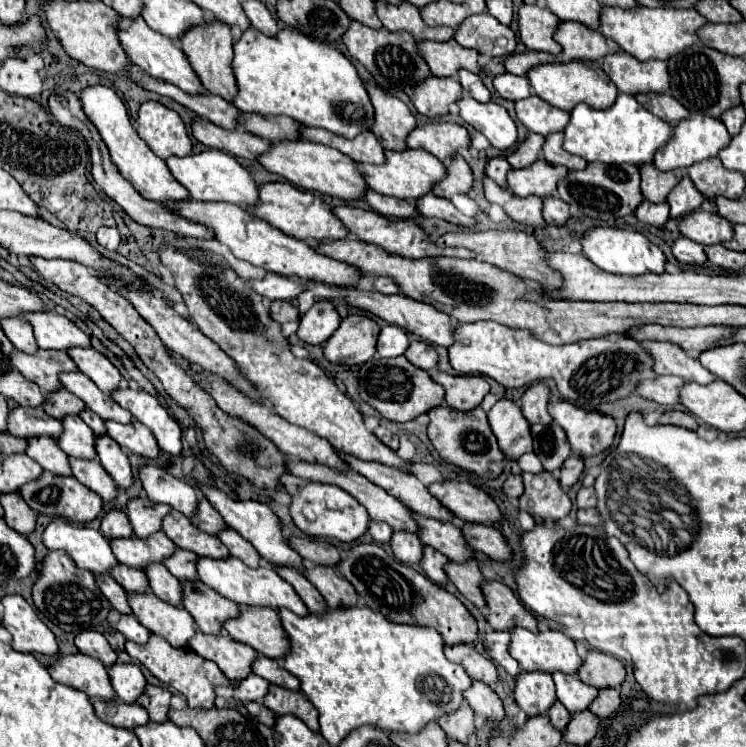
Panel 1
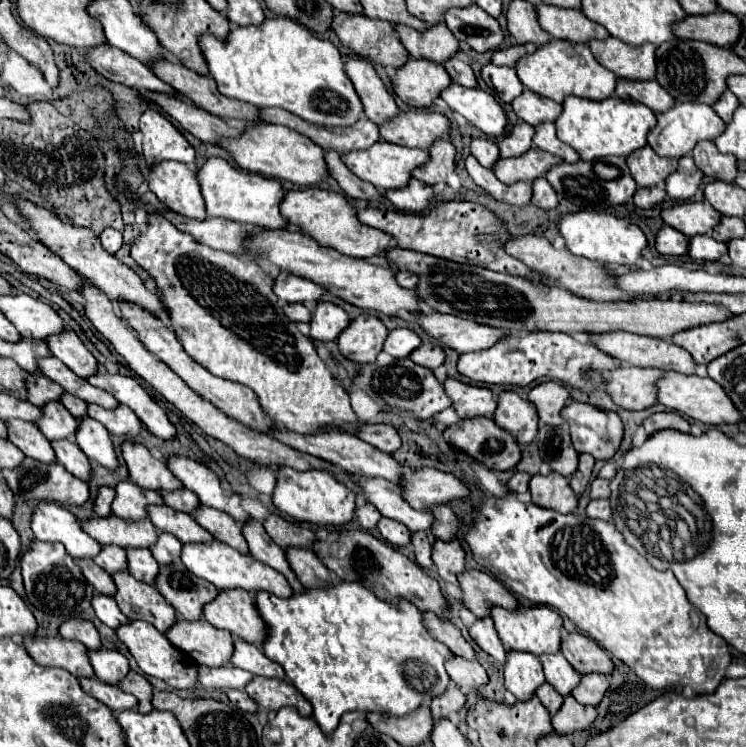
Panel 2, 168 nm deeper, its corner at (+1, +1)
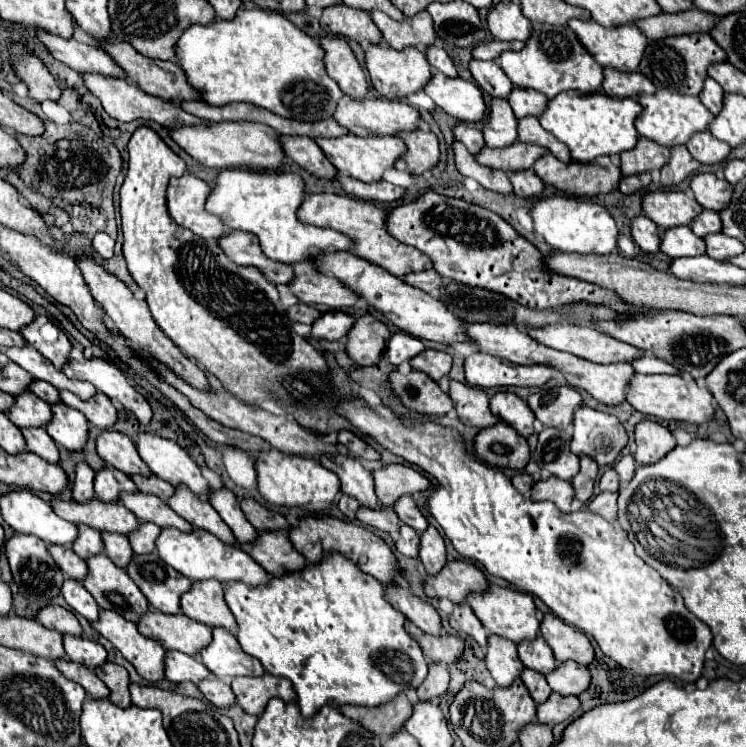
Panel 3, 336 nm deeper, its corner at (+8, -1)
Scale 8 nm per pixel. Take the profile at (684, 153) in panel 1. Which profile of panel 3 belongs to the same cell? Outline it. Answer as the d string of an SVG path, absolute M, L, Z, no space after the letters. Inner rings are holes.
M660 89L654 95L640 95L638 103L642 105L642 113L636 119L638 135L648 137L656 141L658 145L664 145L670 149L676 145L686 145L694 133L706 131L714 119L714 115L702 105L698 97L680 95L680 93L672 93L666 89Z

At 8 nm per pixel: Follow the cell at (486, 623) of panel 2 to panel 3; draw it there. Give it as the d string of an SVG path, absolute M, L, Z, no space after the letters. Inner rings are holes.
M466 603L462 605L454 605L454 611L450 615L450 625L456 633L460 635L468 635L472 637L480 647L486 647L488 643L488 633L484 631L480 619L474 615L472 607L468 607Z

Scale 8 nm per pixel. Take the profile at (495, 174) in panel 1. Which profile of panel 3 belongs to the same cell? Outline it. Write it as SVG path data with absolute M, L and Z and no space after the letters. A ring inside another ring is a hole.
M460 123L460 125L454 129L454 137L456 137L456 141L464 143L466 149L468 149L472 155L480 153L480 151L486 147L484 137L482 137L482 131L478 131L474 125Z

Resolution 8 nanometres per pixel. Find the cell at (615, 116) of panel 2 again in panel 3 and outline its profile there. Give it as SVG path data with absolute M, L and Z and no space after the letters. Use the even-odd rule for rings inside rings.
M564 91L548 101L546 111L540 115L540 125L558 141L568 145L574 161L588 163L600 155L614 155L632 149L638 141L634 123L640 113L642 105L636 99L608 97L604 93L582 95L578 91Z

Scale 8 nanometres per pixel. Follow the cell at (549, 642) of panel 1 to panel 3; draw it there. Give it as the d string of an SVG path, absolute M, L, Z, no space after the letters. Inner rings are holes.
M490 587L486 593L470 593L466 601L474 609L476 617L482 621L484 629L490 635L510 639L516 645L520 641L534 641L540 635L540 619L536 615L538 611L536 611L532 595L528 593L514 591L514 589L502 589L502 587Z

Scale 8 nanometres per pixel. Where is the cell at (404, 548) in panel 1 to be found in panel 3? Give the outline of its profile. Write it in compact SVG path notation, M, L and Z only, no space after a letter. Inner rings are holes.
M360 507L356 513L356 519L362 521L364 525L370 525L372 529L384 531L384 533L396 533L400 529L400 519L396 517L392 507L382 507L378 511L368 509L368 507Z

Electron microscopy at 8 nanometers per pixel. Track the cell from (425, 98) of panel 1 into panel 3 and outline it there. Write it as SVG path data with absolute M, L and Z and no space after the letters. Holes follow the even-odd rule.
M384 43L368 45L366 47L366 69L370 73L370 81L374 89L384 99L394 99L394 101L406 99L410 93L420 91L432 79L432 67L428 65L424 53L418 51L416 47L406 47L402 51L396 51L392 47L386 47Z

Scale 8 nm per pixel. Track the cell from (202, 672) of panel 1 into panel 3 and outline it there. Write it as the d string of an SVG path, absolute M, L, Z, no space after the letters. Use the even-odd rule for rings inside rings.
M102 611L92 627L134 665L140 677L152 683L164 679L164 649L158 641L144 637L136 623L124 621L118 613Z

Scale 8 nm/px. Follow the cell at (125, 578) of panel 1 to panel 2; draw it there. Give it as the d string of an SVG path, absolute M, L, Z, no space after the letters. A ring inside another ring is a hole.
M101 545L99 555L95 555L95 563L105 569L107 573L115 573L115 571L125 571L127 569L127 561L125 561L125 549L117 547L117 545Z

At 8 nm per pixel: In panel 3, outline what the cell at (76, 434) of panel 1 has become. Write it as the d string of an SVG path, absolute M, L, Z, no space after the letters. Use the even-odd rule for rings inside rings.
M26 391L16 397L16 403L6 411L8 419L20 429L28 427L46 427L52 421L52 407L46 401L40 401L34 393Z

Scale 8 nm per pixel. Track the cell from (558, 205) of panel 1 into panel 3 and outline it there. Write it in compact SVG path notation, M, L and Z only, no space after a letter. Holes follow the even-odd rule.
M532 169L528 171L518 171L510 177L510 183L514 187L514 195L522 197L522 199L532 199L532 197L540 197L544 191L544 183L536 177L536 173Z

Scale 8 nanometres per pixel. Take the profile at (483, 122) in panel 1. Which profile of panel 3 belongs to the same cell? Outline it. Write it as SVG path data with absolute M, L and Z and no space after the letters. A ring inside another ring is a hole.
M436 71L424 91L440 109L462 123L478 123L486 117L482 91L478 89L478 85L468 83L460 77L450 79Z

